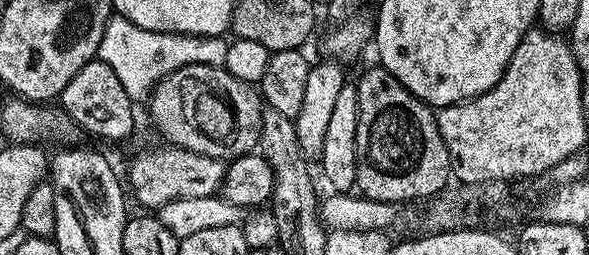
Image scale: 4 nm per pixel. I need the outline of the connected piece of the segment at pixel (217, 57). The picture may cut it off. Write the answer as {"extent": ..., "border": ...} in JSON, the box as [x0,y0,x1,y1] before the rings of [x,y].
{"extent":[97,16,228,100],"border":[[[125,16],[111,17],[106,25],[104,36],[100,40],[97,57],[110,65],[124,84],[131,100],[143,100],[151,97],[159,82],[185,66],[204,64],[205,66],[222,66],[228,42],[222,36],[203,36],[201,34],[165,34],[142,28]]]}

